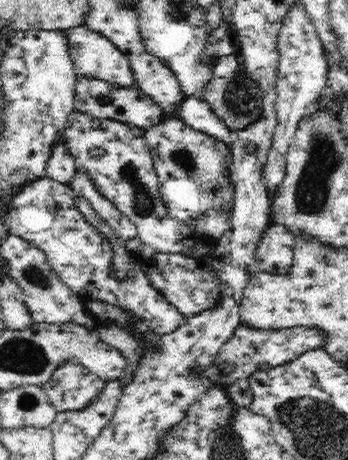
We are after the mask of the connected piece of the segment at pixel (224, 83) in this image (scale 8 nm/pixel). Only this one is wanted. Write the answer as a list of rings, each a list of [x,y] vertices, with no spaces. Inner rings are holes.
[[[238,70],[232,76],[213,78],[206,82],[199,95],[212,107],[216,116],[232,131],[241,131],[259,121],[264,114],[262,99],[264,93],[259,84],[246,70]]]

